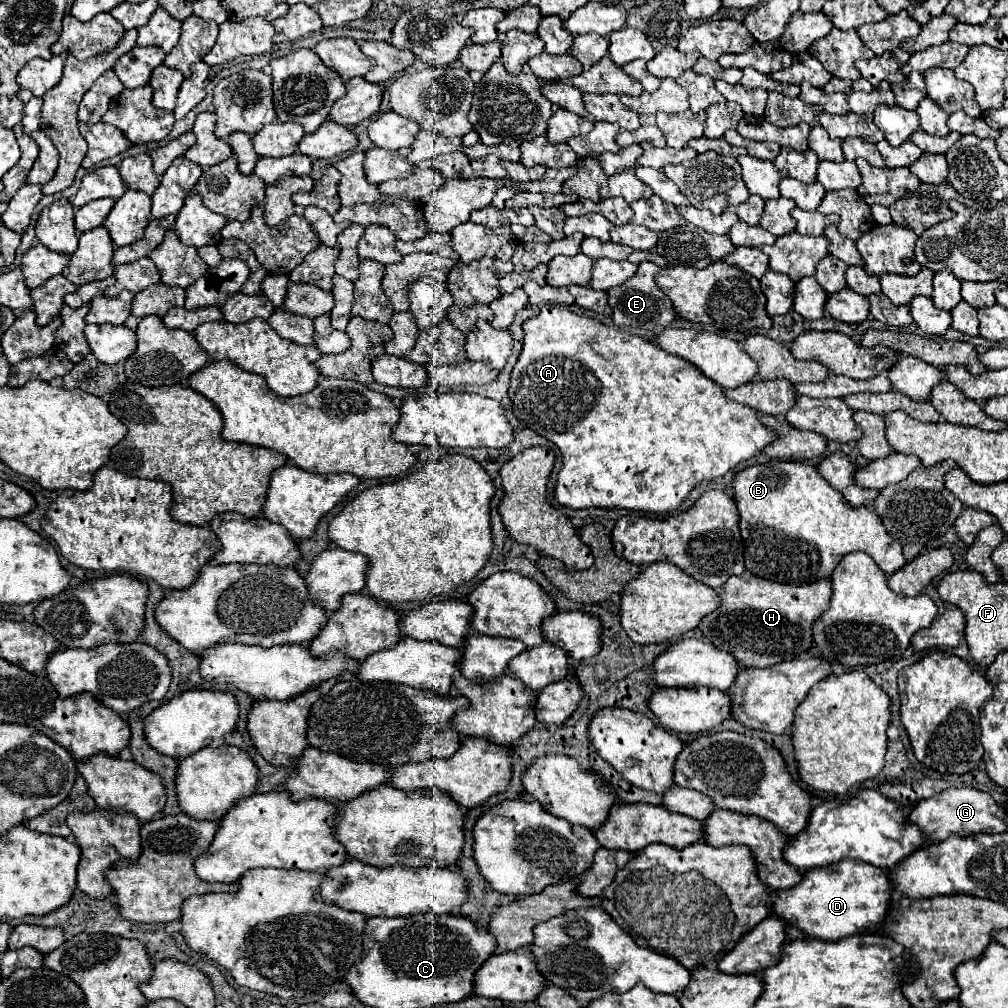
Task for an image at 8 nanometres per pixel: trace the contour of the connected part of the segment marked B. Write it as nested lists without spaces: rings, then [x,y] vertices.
[[[770,460],[766,464],[756,464],[738,472],[732,484],[734,502],[740,514],[740,534],[744,540],[746,570],[760,578],[768,578],[782,584],[810,584],[828,578],[840,558],[848,552],[866,552],[886,576],[906,564],[906,560],[902,558],[900,544],[888,536],[884,524],[880,524],[878,514],[868,510],[866,506],[850,506],[844,496],[834,490],[810,464]]]

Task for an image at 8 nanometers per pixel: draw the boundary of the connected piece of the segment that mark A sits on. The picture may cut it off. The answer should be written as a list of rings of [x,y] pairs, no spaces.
[[[554,304],[542,306],[536,316],[524,320],[522,330],[524,330],[522,352],[518,356],[518,362],[512,368],[508,398],[512,400],[512,412],[516,414],[516,418],[522,418],[524,424],[528,424],[536,434],[554,442],[562,452],[564,466],[558,472],[558,482],[554,488],[554,498],[562,506],[572,509],[626,508],[626,510],[642,510],[642,512],[652,512],[652,514],[666,514],[666,512],[676,510],[698,482],[712,480],[716,476],[726,474],[738,462],[756,456],[764,446],[768,446],[776,438],[772,430],[760,424],[758,414],[752,408],[746,408],[744,404],[736,404],[724,398],[724,390],[716,386],[716,382],[706,380],[704,374],[700,374],[694,366],[680,362],[680,358],[672,354],[664,354],[664,350],[658,350],[658,346],[642,340],[640,336],[632,336],[618,328],[608,328],[594,318],[578,316],[572,310],[554,306]]]

